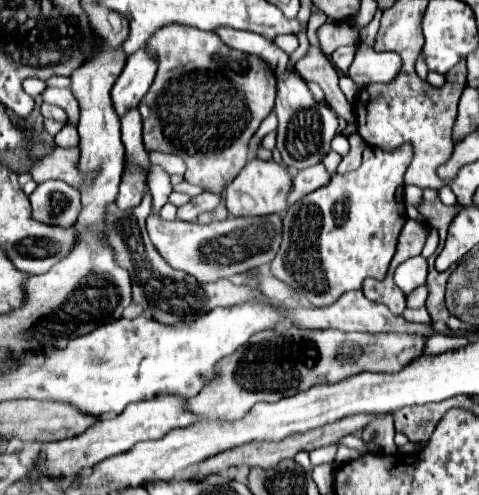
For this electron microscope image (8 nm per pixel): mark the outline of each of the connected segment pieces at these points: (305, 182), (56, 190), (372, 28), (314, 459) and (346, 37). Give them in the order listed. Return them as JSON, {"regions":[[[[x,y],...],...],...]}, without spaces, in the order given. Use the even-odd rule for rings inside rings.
{"regions":[[[[321,164],[299,172],[299,174],[295,176],[295,180],[293,180],[293,190],[291,190],[291,194],[289,194],[289,204],[295,204],[301,196],[305,196],[307,192],[317,190],[319,186],[329,184],[329,182],[331,182],[331,176],[333,176],[333,174],[329,174]],[[319,178],[323,178],[323,180],[319,180]]],[[[59,180],[39,184],[29,200],[33,206],[33,218],[55,226],[71,226],[81,208],[79,190]]],[[[377,12],[375,18],[361,30],[361,42],[363,42],[365,46],[373,46],[373,38],[375,38],[377,28],[379,28],[379,18],[381,18],[381,12]]],[[[331,446],[331,448],[315,448],[311,452],[311,464],[317,466],[317,464],[333,462],[335,460],[335,454],[337,454],[337,446]]],[[[325,22],[319,28],[319,42],[323,54],[331,54],[339,46],[355,46],[359,44],[359,36],[353,28],[349,28],[347,22],[335,24],[335,22]]]]}

